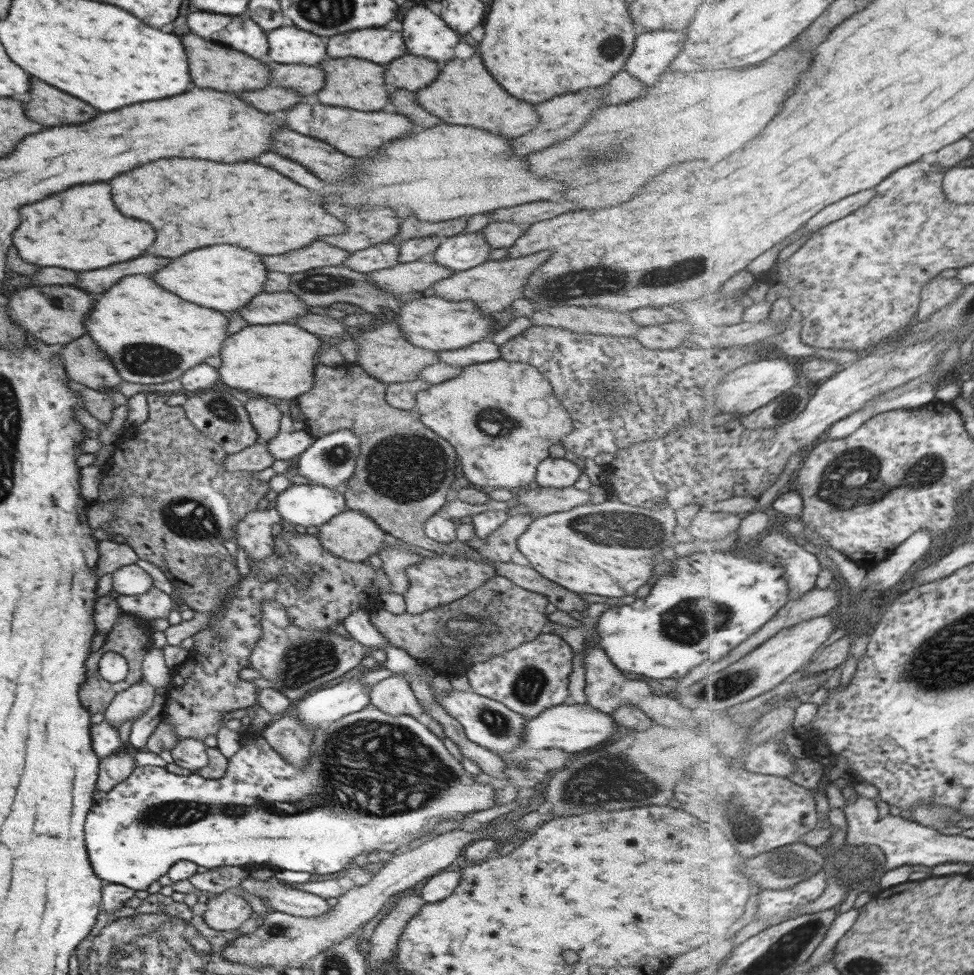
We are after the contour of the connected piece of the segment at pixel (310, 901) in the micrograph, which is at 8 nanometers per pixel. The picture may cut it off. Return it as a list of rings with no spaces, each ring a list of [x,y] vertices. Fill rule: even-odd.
[[[250,875],[240,882],[241,890],[265,900],[273,910],[298,917],[323,915],[331,909],[323,898],[310,892],[295,889],[275,877],[268,880],[257,880]]]

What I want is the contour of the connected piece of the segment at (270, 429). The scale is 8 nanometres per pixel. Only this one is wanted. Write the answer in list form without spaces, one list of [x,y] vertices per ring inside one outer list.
[[[249,395],[244,409],[249,416],[249,422],[251,422],[255,434],[257,434],[257,443],[267,442],[277,434],[282,413],[274,404],[263,400],[261,396]]]

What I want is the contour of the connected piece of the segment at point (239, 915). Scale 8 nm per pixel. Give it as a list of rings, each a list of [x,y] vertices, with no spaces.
[[[232,890],[223,891],[205,903],[202,919],[215,931],[235,931],[251,916],[251,907]]]

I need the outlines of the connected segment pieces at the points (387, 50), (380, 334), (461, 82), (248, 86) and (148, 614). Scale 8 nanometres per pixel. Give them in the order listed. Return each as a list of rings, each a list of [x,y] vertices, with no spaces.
[[[369,28],[369,30],[355,30],[347,34],[335,34],[325,39],[326,56],[336,58],[363,58],[373,64],[387,64],[393,58],[399,58],[405,52],[399,32],[383,30],[383,28]]]
[[[393,322],[351,331],[347,338],[357,342],[357,359],[353,364],[359,366],[363,372],[367,372],[367,376],[385,384],[412,381],[417,378],[424,366],[439,362],[437,351],[409,344]]]
[[[477,54],[467,60],[446,60],[442,64],[433,82],[415,92],[414,104],[425,113],[437,116],[447,124],[471,126],[511,139],[529,132],[539,123],[537,114],[529,104],[509,98],[509,94],[505,94],[501,86],[493,82]]]
[[[187,34],[181,38],[181,46],[187,54],[187,68],[191,82],[197,88],[209,88],[217,92],[240,93],[246,90],[259,89],[270,86],[269,68],[266,60],[251,58],[243,52],[237,52],[225,46],[217,46],[213,42],[207,42],[195,34]]]
[[[151,586],[144,594],[133,596],[117,596],[114,599],[123,613],[130,613],[145,620],[153,618],[168,618],[172,610],[173,600],[154,586]]]

